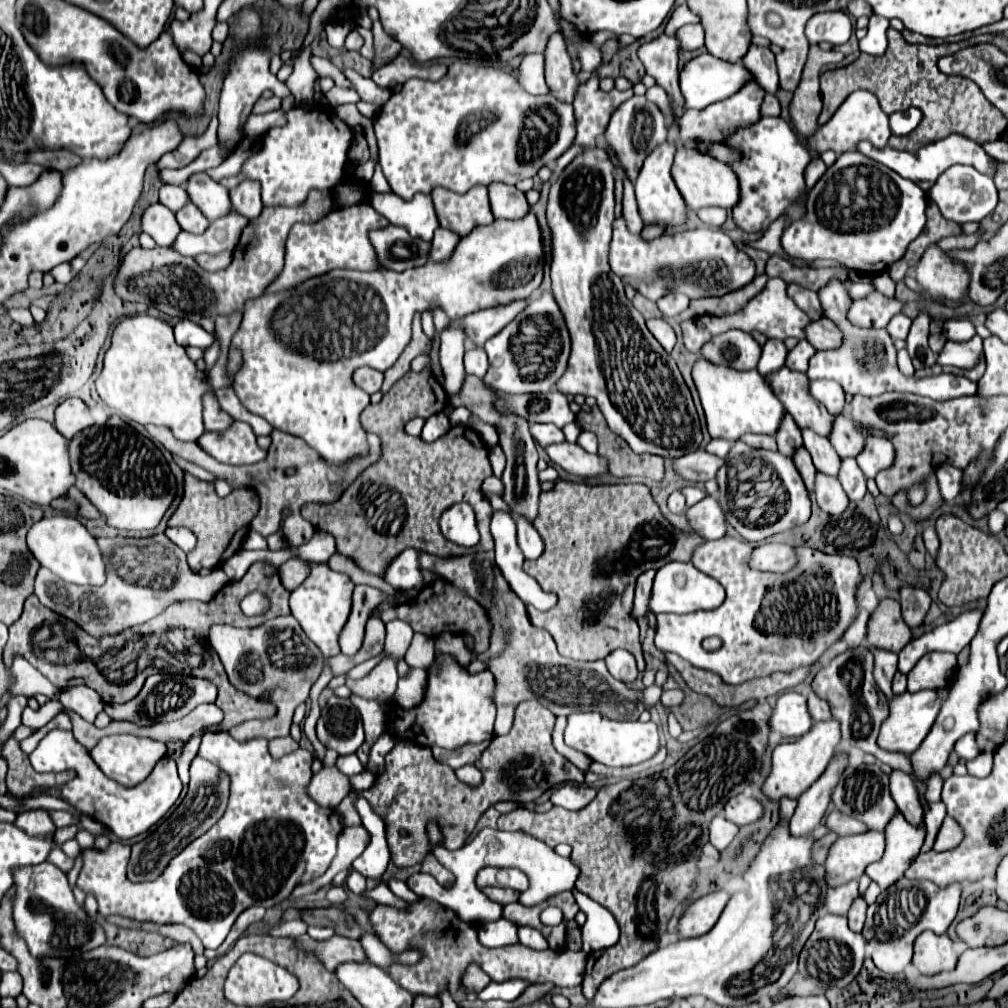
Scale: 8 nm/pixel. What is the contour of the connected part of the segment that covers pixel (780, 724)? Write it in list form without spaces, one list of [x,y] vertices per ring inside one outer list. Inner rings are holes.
[[[784,692],[770,718],[770,728],[782,732],[786,738],[800,738],[812,728],[806,696],[798,692]]]

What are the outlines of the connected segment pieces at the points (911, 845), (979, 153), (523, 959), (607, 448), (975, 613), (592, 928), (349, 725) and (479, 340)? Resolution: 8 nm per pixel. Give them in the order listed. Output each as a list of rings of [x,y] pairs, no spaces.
[[[898,812],[886,826],[886,852],[880,862],[868,866],[866,876],[876,882],[882,890],[898,882],[914,858],[920,854],[926,830],[924,826],[914,828]]]
[[[950,134],[948,138],[944,140],[938,140],[938,142],[932,142],[932,144],[926,144],[922,146],[916,154],[908,154],[908,152],[900,152],[900,150],[894,150],[890,146],[886,148],[876,148],[872,146],[870,142],[860,142],[858,144],[858,152],[862,152],[864,156],[888,166],[890,170],[898,172],[900,176],[904,176],[906,180],[912,180],[912,182],[930,182],[934,184],[938,180],[938,176],[942,172],[946,172],[950,166],[954,164],[968,164],[968,166],[974,166],[976,170],[984,172],[984,174],[994,174],[994,162],[992,158],[984,152],[984,148],[972,140],[968,140],[966,136],[962,134]]]
[[[522,944],[514,946],[504,946],[494,950],[494,970],[484,970],[494,982],[506,982],[512,978],[522,978],[532,984],[542,984],[542,982],[554,982],[556,986],[580,986],[584,980],[586,972],[586,954],[564,950],[564,952],[554,952],[554,950],[532,950]]]
[[[594,406],[590,414],[580,412],[576,422],[584,430],[592,430],[598,436],[600,448],[598,456],[602,456],[608,462],[608,472],[612,476],[648,476],[656,482],[664,480],[664,458],[654,454],[636,454],[632,448],[604,422],[604,416]]]
[[[982,608],[964,610],[954,620],[950,620],[942,626],[936,626],[932,632],[922,634],[920,638],[914,638],[898,654],[900,656],[898,672],[908,674],[916,666],[916,662],[928,652],[954,652],[954,654],[958,654],[976,636],[982,614],[984,614]]]
[[[576,888],[572,890],[576,904],[580,910],[586,914],[586,924],[582,926],[582,942],[584,942],[584,952],[594,952],[602,948],[610,948],[618,942],[620,938],[620,928],[610,910],[600,906],[598,902],[590,900],[588,896],[580,894]]]
[[[332,696],[322,708],[316,732],[318,740],[338,754],[352,754],[364,742],[364,728],[358,710],[350,700],[338,696]]]
[[[522,300],[522,302],[512,302],[508,306],[496,306],[472,312],[460,320],[460,328],[464,328],[466,338],[470,338],[478,348],[482,348],[484,342],[494,334],[498,334],[508,322],[512,322],[512,318],[516,318],[516,314],[524,310],[526,304],[528,302]]]

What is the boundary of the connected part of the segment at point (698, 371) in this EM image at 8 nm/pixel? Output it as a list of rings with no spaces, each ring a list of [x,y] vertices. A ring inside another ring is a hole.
[[[700,358],[692,368],[702,408],[706,414],[708,432],[712,438],[724,438],[736,442],[744,434],[768,434],[774,436],[786,414],[782,402],[776,398],[770,382],[758,374],[758,370],[738,372],[726,366],[716,366]]]

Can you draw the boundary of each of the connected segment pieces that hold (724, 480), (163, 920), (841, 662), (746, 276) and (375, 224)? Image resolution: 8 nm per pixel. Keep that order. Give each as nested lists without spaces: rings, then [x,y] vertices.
[[[736,442],[726,456],[726,464],[718,472],[718,502],[724,510],[724,516],[728,524],[748,542],[764,542],[768,536],[786,532],[794,526],[804,524],[810,518],[810,498],[804,488],[804,482],[794,466],[794,462],[780,452],[768,452],[768,450],[754,450],[748,448],[742,442]]]
[[[216,732],[204,734],[200,756],[216,762],[230,776],[230,802],[224,816],[204,836],[190,842],[154,882],[134,884],[126,878],[130,846],[114,840],[106,850],[84,850],[84,866],[76,884],[84,892],[92,892],[96,896],[102,916],[120,914],[136,920],[152,920],[158,924],[184,924],[196,932],[204,948],[218,948],[228,936],[238,914],[248,906],[270,908],[286,900],[296,884],[310,882],[324,874],[336,856],[336,842],[344,826],[340,816],[336,816],[336,810],[320,808],[312,798],[308,798],[306,786],[312,778],[312,754],[302,748],[278,762],[270,756],[266,738],[238,742],[228,732]]]
[[[866,644],[848,648],[846,652],[836,656],[828,666],[824,666],[816,674],[816,678],[812,682],[812,690],[820,698],[828,700],[828,704],[832,708],[832,716],[840,720],[842,742],[846,742],[848,746],[860,748],[868,754],[874,754],[878,762],[888,764],[892,770],[904,770],[906,774],[912,774],[910,756],[900,754],[900,752],[882,750],[876,744],[880,726],[882,726],[884,718],[888,718],[888,714],[890,714],[890,706],[888,706],[888,698],[882,694],[882,690],[878,688],[878,684],[874,680],[874,654]]]
[[[618,218],[614,222],[614,236],[610,242],[610,266],[616,276],[632,286],[644,298],[658,302],[668,294],[676,282],[678,292],[684,292],[690,300],[706,296],[724,296],[734,292],[754,278],[754,262],[748,254],[738,250],[728,234],[714,228],[696,228],[662,234],[654,240],[644,240],[640,234],[632,234],[626,222]]]
[[[354,204],[342,210],[336,210],[328,214],[328,218],[316,222],[316,224],[294,224],[288,240],[286,240],[286,258],[284,258],[284,270],[272,282],[268,292],[280,292],[286,288],[292,288],[306,278],[322,276],[328,270],[334,268],[354,268],[354,270],[376,270],[374,262],[374,248],[368,242],[368,232],[376,228],[384,228],[390,222],[378,214],[370,204]]]

